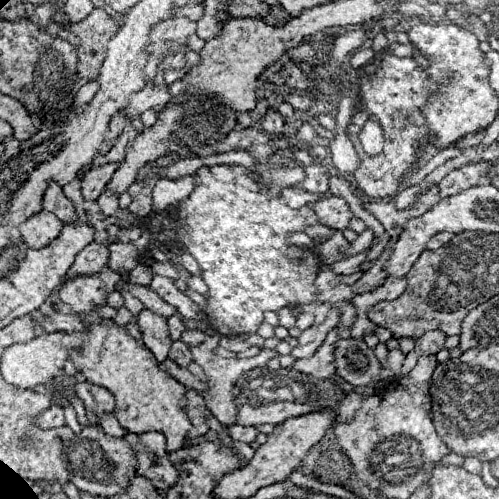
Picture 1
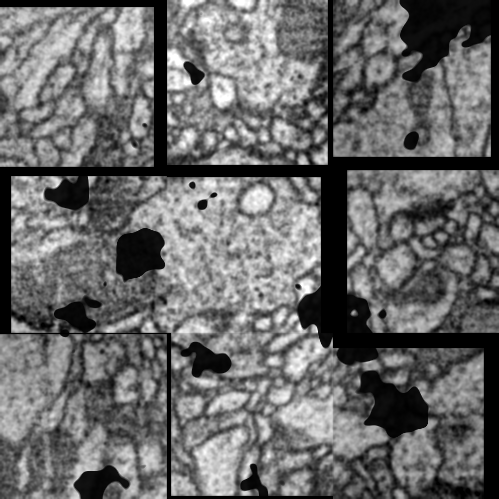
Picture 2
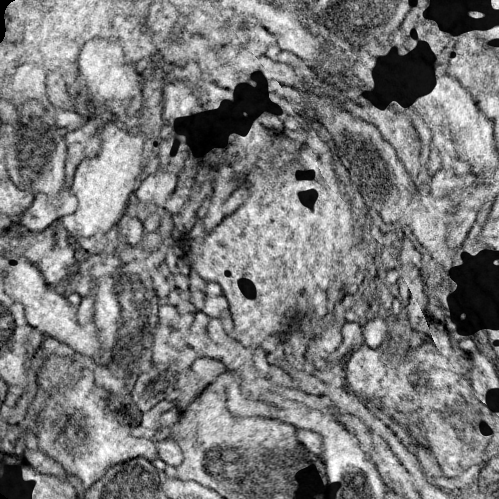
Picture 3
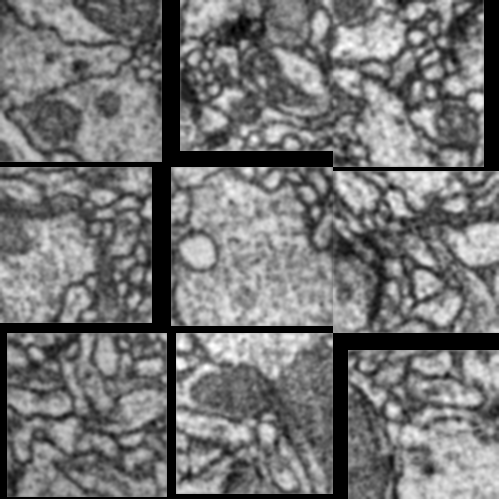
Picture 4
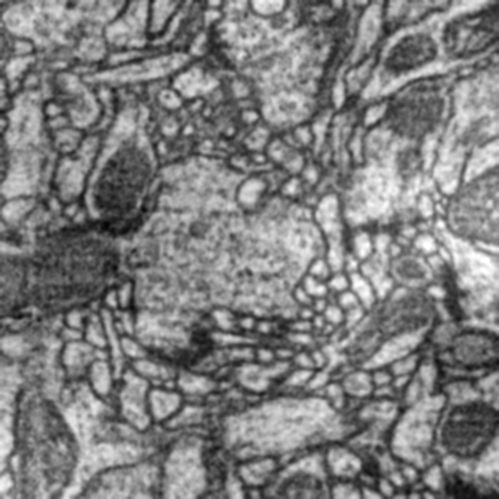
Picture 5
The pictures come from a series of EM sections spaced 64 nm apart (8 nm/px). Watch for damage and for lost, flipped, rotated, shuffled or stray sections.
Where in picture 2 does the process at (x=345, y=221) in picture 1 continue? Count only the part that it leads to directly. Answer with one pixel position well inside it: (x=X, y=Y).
(x=292, y=138)

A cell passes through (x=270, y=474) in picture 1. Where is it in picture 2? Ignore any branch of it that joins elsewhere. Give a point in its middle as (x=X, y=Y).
(x=416, y=457)

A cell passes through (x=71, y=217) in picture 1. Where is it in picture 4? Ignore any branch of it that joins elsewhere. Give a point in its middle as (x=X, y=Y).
(x=442, y=391)

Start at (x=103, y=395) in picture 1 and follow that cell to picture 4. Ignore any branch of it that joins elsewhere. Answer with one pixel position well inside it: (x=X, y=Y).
(x=457, y=161)

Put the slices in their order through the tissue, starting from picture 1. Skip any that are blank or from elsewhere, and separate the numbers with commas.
1, 3, 5, 4, 2

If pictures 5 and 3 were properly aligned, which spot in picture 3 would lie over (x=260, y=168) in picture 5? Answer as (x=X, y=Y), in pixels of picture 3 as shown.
(x=328, y=324)

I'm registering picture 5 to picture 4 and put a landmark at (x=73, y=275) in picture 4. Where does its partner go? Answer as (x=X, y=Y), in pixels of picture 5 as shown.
(x=267, y=90)

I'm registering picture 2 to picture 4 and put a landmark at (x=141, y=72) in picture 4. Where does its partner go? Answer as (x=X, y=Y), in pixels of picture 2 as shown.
(x=467, y=191)

